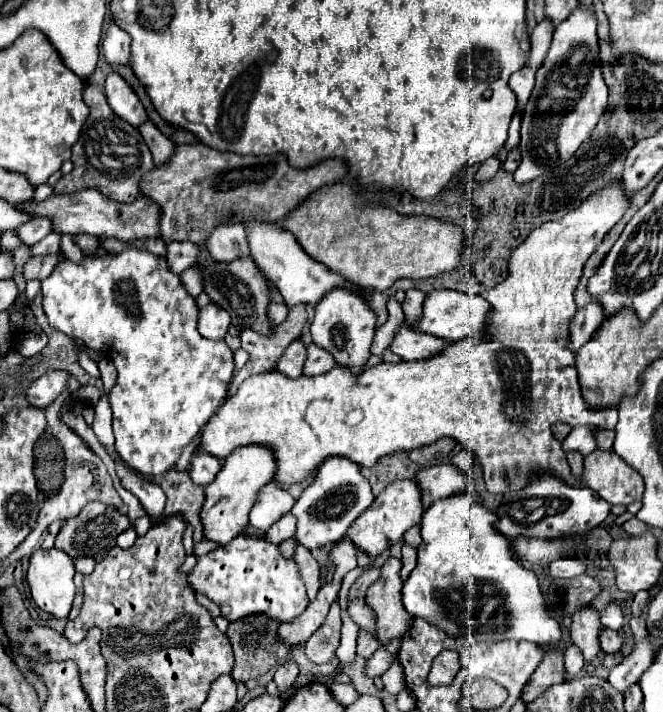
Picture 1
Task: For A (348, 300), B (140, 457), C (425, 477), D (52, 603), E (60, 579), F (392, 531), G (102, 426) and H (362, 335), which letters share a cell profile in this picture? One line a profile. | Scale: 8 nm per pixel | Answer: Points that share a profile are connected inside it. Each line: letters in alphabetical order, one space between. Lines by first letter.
A H
B
C
D E
F
G

